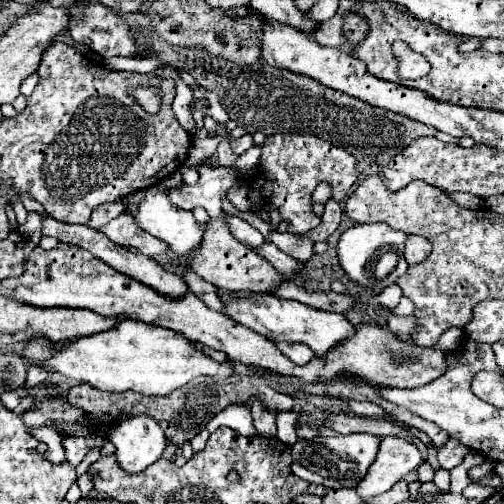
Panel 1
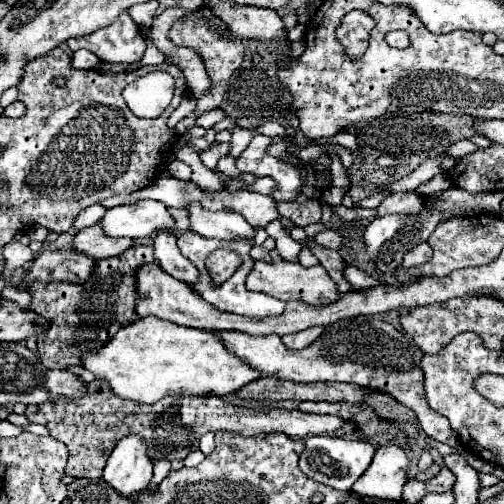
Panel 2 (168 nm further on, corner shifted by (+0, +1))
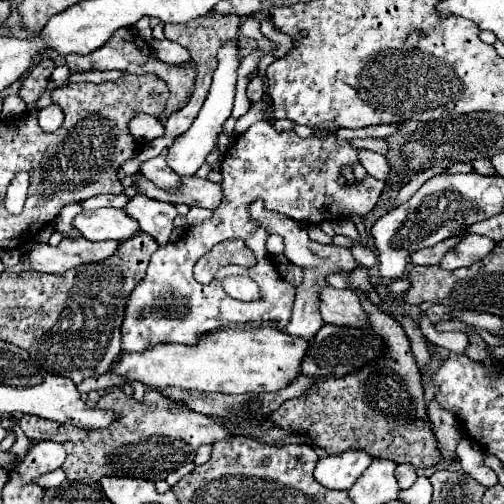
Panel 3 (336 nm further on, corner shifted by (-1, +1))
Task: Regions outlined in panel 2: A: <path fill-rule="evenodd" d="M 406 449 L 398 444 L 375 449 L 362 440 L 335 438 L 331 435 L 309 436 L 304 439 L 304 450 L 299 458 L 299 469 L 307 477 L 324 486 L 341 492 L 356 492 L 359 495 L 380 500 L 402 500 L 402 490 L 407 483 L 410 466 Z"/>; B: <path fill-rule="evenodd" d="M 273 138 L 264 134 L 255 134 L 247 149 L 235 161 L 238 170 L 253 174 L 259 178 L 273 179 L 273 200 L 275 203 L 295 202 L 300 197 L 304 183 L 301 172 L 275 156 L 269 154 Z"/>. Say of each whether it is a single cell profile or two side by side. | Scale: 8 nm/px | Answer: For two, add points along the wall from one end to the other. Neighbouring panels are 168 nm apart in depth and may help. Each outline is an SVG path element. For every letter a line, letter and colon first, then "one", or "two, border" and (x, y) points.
A: two, border (376, 449), (370, 463), (352, 485), (352, 490)
B: one

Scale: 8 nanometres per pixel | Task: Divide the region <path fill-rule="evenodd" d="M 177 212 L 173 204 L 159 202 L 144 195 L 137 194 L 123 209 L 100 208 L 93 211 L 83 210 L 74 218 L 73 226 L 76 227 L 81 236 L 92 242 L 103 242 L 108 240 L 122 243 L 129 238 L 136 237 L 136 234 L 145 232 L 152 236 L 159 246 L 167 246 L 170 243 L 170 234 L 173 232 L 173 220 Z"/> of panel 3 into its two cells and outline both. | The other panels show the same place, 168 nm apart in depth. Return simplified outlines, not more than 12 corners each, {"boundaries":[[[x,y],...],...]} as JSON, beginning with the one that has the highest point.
{"boundaries":[[[137,194],[123,210],[159,246],[170,243],[173,204]],[[117,208],[83,210],[73,226],[92,242],[122,243],[141,232]]]}

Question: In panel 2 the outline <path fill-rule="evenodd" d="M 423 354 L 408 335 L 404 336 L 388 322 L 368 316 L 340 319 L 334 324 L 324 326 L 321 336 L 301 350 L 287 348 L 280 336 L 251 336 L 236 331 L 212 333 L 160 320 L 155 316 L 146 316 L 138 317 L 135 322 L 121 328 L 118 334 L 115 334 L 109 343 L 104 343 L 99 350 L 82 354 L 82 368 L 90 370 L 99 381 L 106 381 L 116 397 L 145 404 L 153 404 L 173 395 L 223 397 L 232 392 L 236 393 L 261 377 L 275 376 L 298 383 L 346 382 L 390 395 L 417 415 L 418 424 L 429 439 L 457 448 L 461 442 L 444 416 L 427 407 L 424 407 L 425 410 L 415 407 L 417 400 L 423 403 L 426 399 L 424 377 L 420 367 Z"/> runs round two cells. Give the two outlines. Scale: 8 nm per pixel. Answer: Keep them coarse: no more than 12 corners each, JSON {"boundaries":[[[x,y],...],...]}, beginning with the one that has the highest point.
{"boundaries":[[[138,317],[82,368],[116,397],[223,397],[262,377],[216,333]],[[368,316],[340,319],[301,350],[280,336],[216,333],[262,377],[346,382],[417,415],[459,447],[425,402],[423,352]]]}

